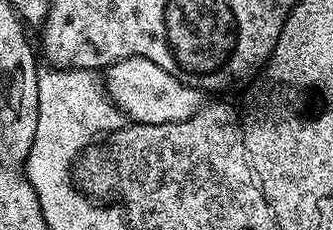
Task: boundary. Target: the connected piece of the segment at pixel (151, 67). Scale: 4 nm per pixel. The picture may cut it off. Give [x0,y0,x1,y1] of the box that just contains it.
[105,58,205,124]

